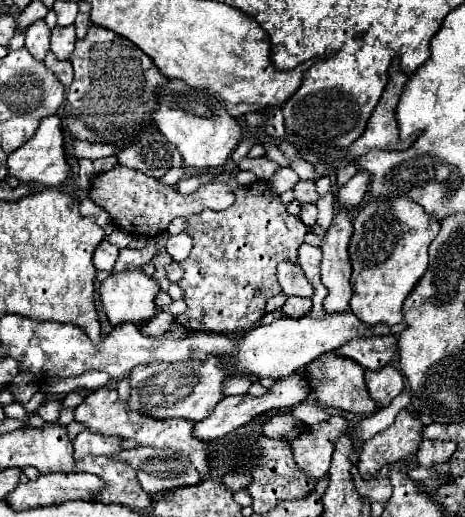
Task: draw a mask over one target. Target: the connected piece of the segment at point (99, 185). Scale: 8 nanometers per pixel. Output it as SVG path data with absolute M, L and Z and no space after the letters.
M115 166L107 172L97 174L91 184L89 196L93 198L93 202L97 206L105 208L111 214L113 222L119 228L123 228L131 234L141 234L145 238L159 236L161 232L167 230L167 226L173 218L189 216L191 210L205 210L205 208L221 210L221 208L229 208L235 202L231 188L221 182L205 184L197 192L183 196L173 186L163 186L159 180L149 178L149 176L141 174L139 170L131 170L127 166Z

